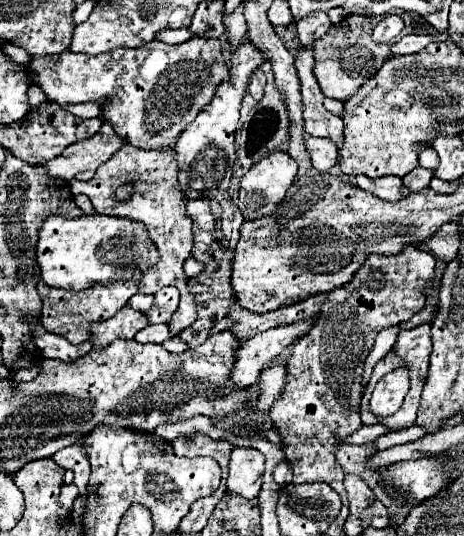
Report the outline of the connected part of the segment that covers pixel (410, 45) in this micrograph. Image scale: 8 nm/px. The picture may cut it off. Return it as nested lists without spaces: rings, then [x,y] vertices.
[[[411,33],[403,39],[399,39],[397,43],[391,45],[391,53],[393,55],[409,55],[409,53],[417,53],[421,49],[425,49],[429,43],[437,41],[437,39],[447,39],[447,33],[435,33],[435,35],[419,35],[419,33]]]

